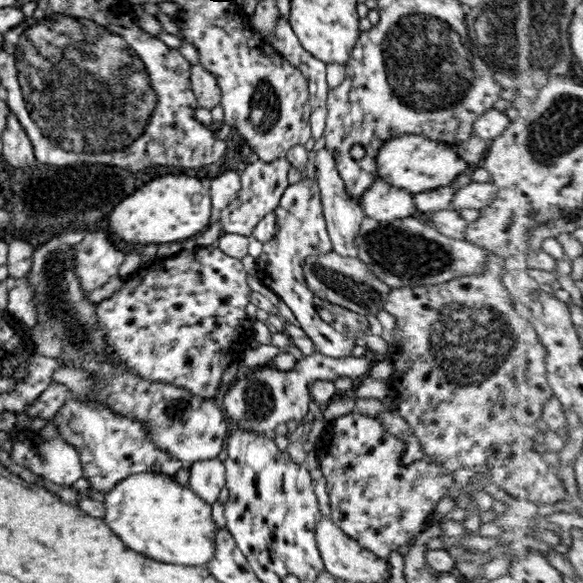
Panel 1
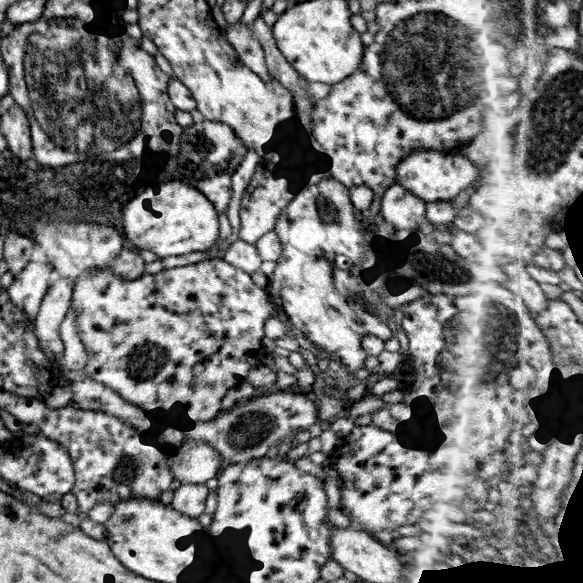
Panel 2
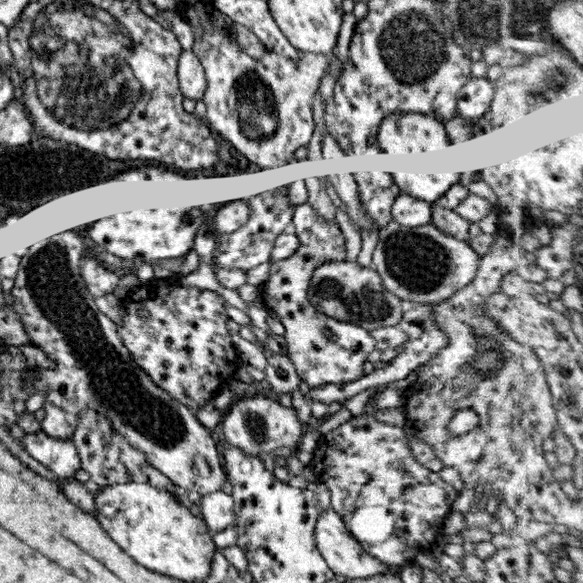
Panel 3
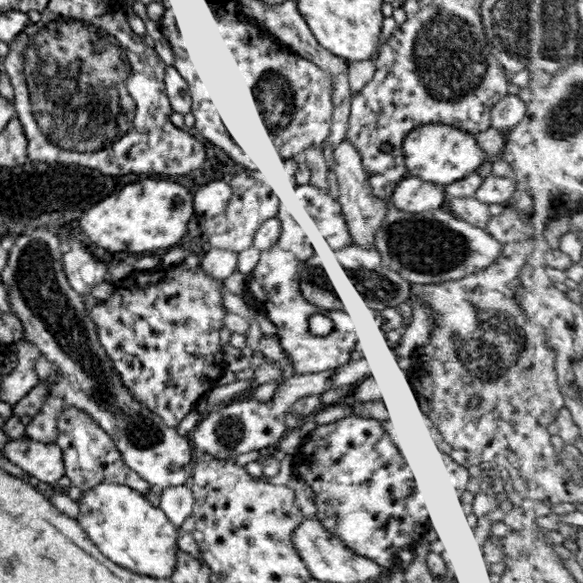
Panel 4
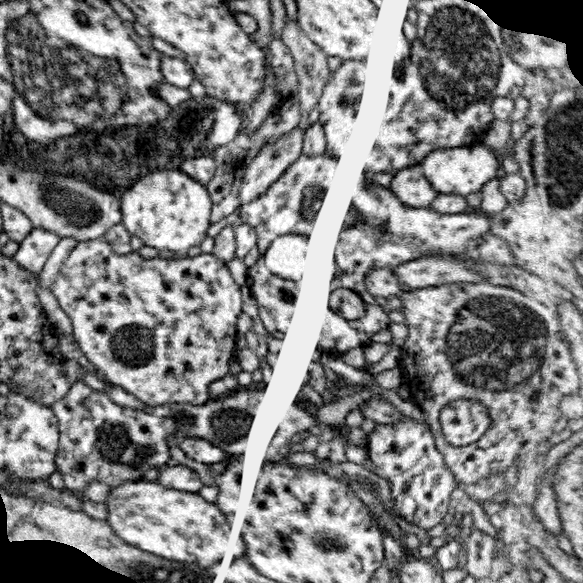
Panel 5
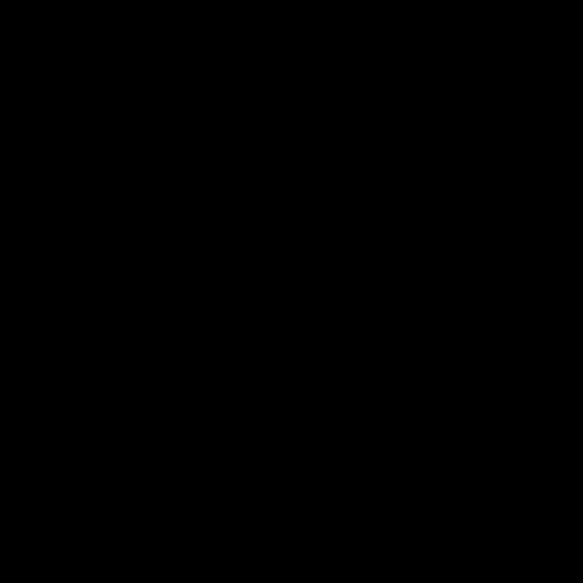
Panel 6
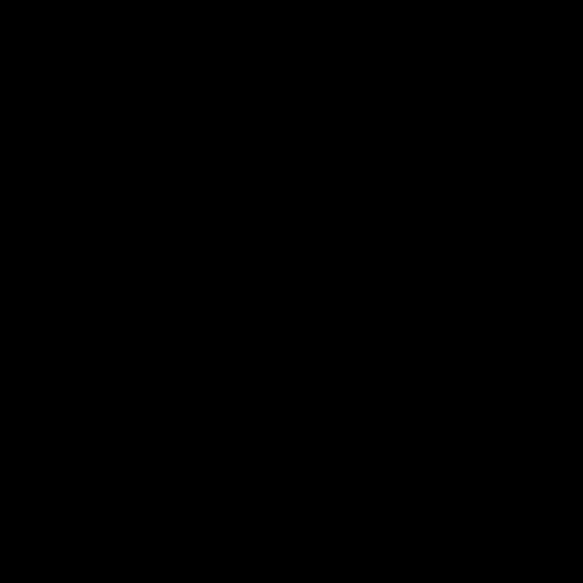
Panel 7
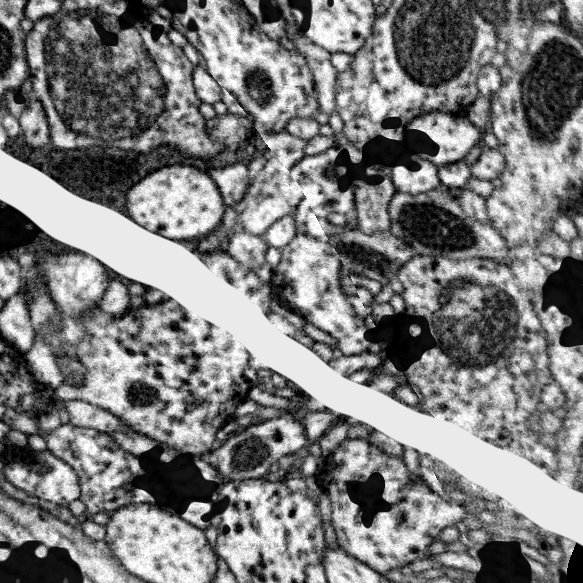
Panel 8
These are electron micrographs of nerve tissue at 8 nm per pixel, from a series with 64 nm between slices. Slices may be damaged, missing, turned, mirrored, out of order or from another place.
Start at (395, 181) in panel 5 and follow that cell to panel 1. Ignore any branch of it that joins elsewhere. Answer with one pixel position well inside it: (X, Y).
(382, 202)

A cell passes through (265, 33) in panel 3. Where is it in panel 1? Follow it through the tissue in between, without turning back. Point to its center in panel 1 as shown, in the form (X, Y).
(282, 38)

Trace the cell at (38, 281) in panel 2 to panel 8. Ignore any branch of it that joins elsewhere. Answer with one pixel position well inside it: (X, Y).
(15, 323)

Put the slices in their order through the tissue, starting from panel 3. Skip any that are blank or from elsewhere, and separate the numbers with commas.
3, 4, 1, 8, 2, 5

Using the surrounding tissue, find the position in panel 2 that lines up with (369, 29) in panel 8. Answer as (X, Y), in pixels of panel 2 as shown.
(350, 58)

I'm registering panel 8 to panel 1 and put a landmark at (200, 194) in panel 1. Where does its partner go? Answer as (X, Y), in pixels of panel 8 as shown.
(205, 188)

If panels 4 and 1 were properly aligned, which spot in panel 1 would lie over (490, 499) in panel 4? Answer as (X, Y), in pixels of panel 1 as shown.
(475, 502)

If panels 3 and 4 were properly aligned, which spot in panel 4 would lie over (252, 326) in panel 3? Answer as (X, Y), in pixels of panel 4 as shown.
(239, 325)

